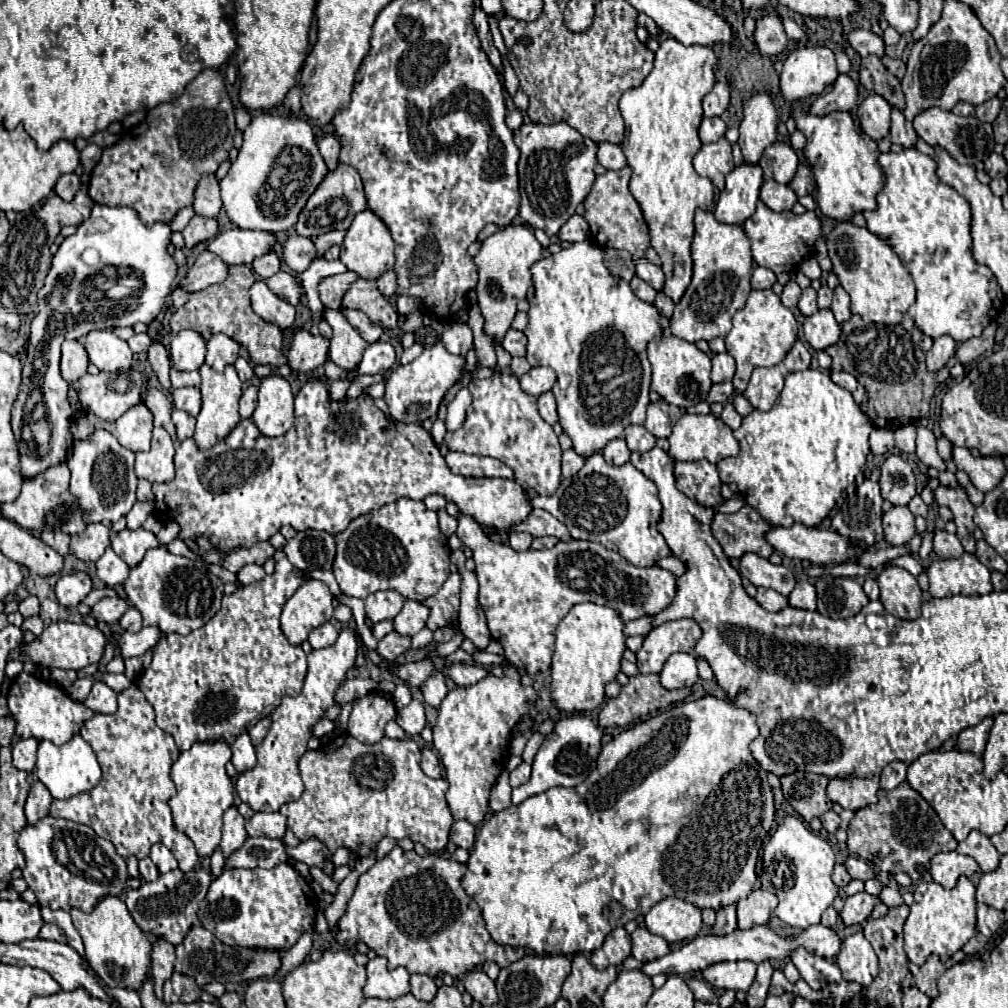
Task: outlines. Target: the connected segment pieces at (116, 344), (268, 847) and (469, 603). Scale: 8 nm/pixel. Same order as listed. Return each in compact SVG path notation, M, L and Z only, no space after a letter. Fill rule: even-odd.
M95 330L85 338L85 350L89 360L103 372L129 370L133 366L133 352L129 344L117 338L111 330Z
M265 836L249 838L243 848L235 850L225 858L223 870L233 868L273 868L281 862L287 862L285 844L281 840L271 840Z
M461 572L461 608L459 608L459 628L475 644L475 648L485 650L491 642L491 632L487 628L485 614L477 602L477 578L475 572Z

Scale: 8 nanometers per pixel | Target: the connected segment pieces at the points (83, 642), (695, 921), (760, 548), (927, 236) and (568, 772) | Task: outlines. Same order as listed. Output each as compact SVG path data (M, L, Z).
M53 622L43 630L41 636L37 636L35 642L27 646L27 654L23 656L17 648L11 652L11 658L19 660L31 660L35 664L47 666L47 668L67 668L67 670L79 670L87 664L97 664L105 652L105 636L99 628L93 628L89 624L73 624L73 622Z
M665 898L645 914L649 932L663 936L669 944L691 940L703 928L701 908L681 898Z
M747 504L743 512L735 514L717 512L711 528L727 558L741 558L747 552L755 552L761 558L769 558L775 550L765 538L773 524L763 520L759 512L755 512Z
M907 148L899 154L885 152L879 156L879 164L885 170L885 188L877 196L877 210L865 212L867 230L883 238L907 264L909 274L915 280L917 286L917 300L907 310L907 314L913 318L917 328L931 336L939 338L943 334L951 336L955 342L965 342L973 336L981 336L983 328L995 320L1003 310L1003 292L989 268L983 268L981 264L975 264L971 254L971 206L969 202L955 192L955 188L941 182L935 174L937 162L919 152L917 148Z
M565 714L557 720L551 734L545 736L535 760L529 782L513 788L513 804L537 796L553 786L579 786L597 768L597 758L601 752L601 728L587 714Z

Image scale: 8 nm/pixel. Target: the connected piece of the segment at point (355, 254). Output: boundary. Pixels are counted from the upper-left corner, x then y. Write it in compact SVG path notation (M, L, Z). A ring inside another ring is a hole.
M367 208L353 218L353 222L345 234L345 242L341 244L341 262L351 272L357 272L361 278L379 278L383 272L393 268L395 242L391 238L389 228L385 226L385 222L373 210Z

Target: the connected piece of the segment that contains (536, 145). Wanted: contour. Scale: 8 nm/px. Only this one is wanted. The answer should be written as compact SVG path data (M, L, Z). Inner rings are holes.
M559 122L559 124L523 124L519 130L513 132L515 138L515 146L521 150L521 158L519 158L519 196L521 196L521 204L519 204L519 216L531 226L531 228L539 228L543 230L547 236L555 236L559 232L559 228L575 214L575 208L579 202L585 200L585 196L589 194L593 180L595 180L595 164L597 164L597 144L589 138L583 138L577 130L573 130L569 124Z

